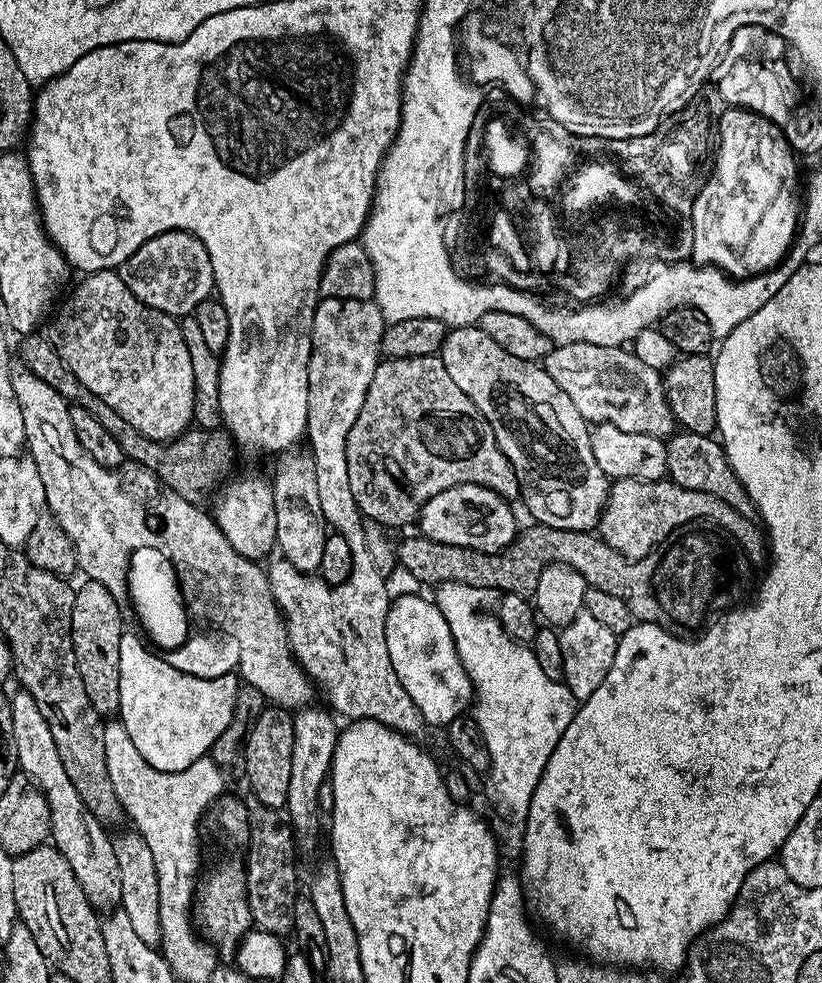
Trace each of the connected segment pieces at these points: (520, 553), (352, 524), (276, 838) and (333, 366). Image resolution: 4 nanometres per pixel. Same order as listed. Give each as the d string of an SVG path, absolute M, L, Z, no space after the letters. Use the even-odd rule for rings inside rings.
M533 523L531 527L525 532L523 529L501 552L476 552L473 548L450 546L416 534L413 535L413 540L402 541L400 548L398 544L398 564L414 574L424 586L465 584L486 588L496 594L513 592L519 596L529 591L530 582L535 581L543 568L549 564L564 564L580 574L588 587L606 590L606 594L620 598L637 621L659 625L665 623L664 615L660 613L652 597L648 578L653 573L655 555L648 554L643 558L628 560L592 532L558 530L538 523Z
M332 492L332 496L324 496L321 507L336 504L336 512L340 512L340 524L331 524L331 529L349 543L352 566L350 577L344 583L328 584L314 574L298 571L283 558L275 558L267 565L269 588L274 596L285 623L285 634L289 651L296 658L305 675L317 689L324 688L324 696L328 699L327 707L337 717L348 716L353 720L377 720L396 732L402 732L409 738L419 737L419 732L426 728L420 719L420 711L406 690L402 690L402 682L398 682L398 674L394 674L394 666L390 662L389 650L386 649L385 618L392 598L387 593L385 575L372 559L366 542L366 526L360 509L349 492Z
M251 796L244 803L248 812L248 850L246 870L242 875L251 925L257 931L284 938L293 931L293 904L298 897L296 872L290 856L294 852L294 838L289 829L278 822L277 813L262 806Z
M326 296L312 309L312 349L308 359L308 426L306 432L314 432L314 436L336 432L338 438L350 434L358 418L358 410L362 410L362 402L366 396L370 378L374 378L380 339L385 327L384 315L372 300L343 300Z

